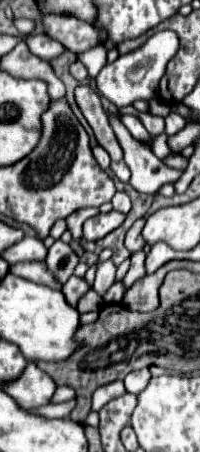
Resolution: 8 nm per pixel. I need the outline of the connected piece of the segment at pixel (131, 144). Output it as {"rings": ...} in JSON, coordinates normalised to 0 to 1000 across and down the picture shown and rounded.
{"rings":[[[530,248],[530,257],[550,261],[550,279],[590,314],[610,319],[620,358],[660,381],[660,394],[650,394],[660,416],[720,429],[780,429],[810,407],[840,407],[840,403],[860,407],[890,398],[910,376],[840,372],[800,350],[780,350],[750,323],[730,314],[680,310],[600,270],[590,257],[570,257],[560,248]]]}

